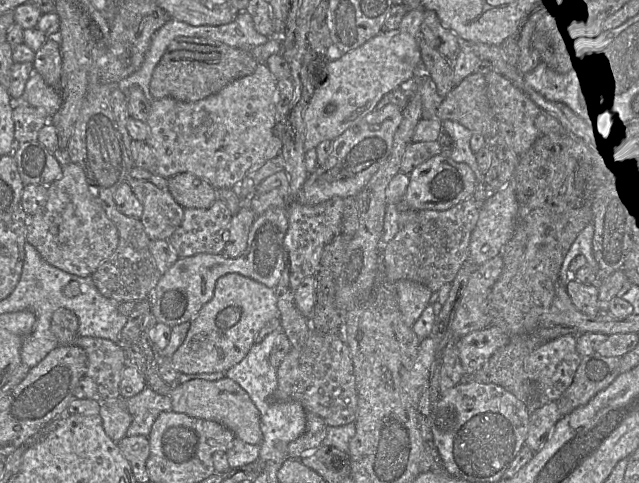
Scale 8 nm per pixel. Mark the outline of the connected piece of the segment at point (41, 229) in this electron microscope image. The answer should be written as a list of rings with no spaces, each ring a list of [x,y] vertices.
[[[66,157],[62,159],[64,161],[62,174],[48,186],[46,205],[29,218],[26,240],[50,265],[73,275],[88,277],[116,250],[119,242],[118,230],[101,205],[90,194],[82,168],[68,162]]]

